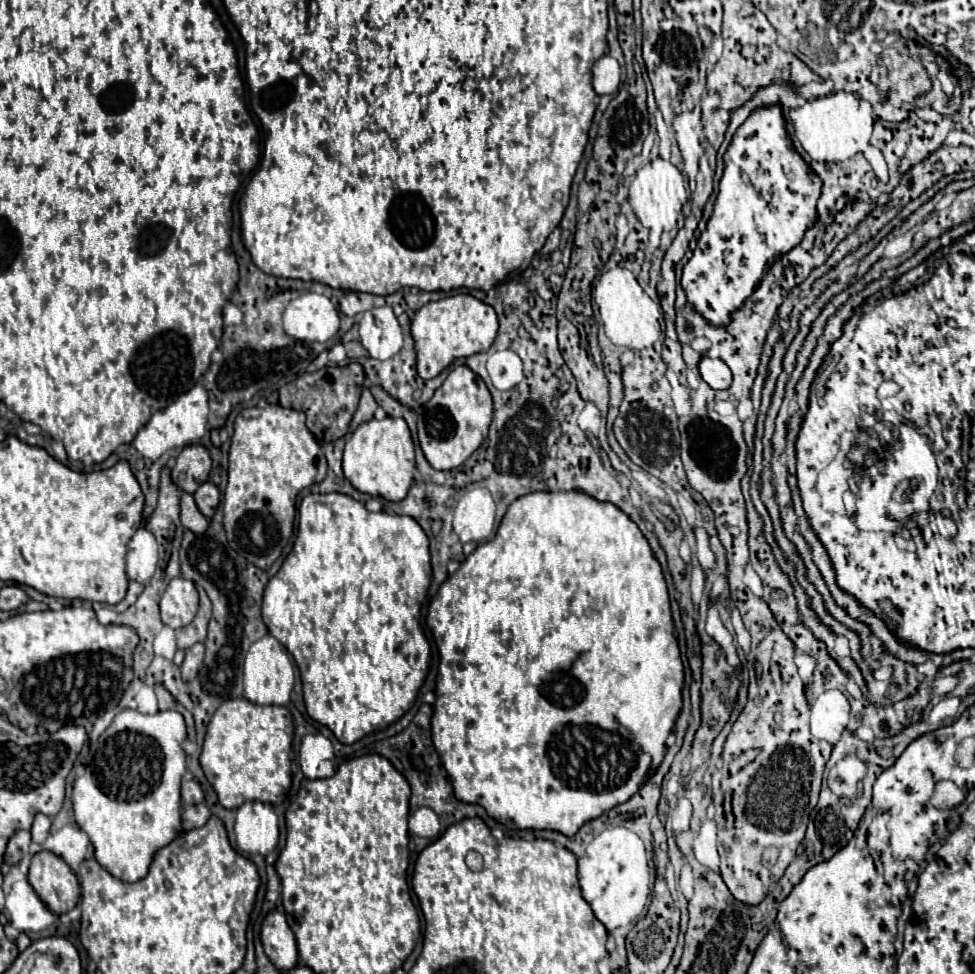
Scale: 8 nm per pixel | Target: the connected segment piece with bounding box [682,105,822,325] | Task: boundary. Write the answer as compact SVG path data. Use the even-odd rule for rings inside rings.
M778 105L754 111L744 121L724 155L724 163L726 169L720 181L714 213L698 239L694 255L682 271L682 287L686 291L688 303L712 325L728 323L730 313L738 309L748 295L752 295L770 265L782 253L790 251L792 247L796 247L796 243L800 243L804 231L816 221L816 201L822 187L820 177L808 171L808 165L792 149Z

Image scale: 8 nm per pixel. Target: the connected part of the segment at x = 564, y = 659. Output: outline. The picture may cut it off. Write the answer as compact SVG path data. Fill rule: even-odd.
M540 491L516 499L500 521L496 537L478 545L460 569L440 585L438 593L430 601L426 625L432 631L440 653L432 741L452 781L456 799L482 805L508 829L552 829L572 837L584 823L628 801L660 765L666 749L664 741L682 707L684 667L672 633L674 623L662 569L636 523L632 523L628 515L612 503L596 503L596 499L580 491Z

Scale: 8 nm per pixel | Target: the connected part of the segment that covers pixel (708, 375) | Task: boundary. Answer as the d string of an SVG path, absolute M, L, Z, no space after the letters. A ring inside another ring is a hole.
M702 357L698 363L698 371L712 389L728 389L732 383L732 371L722 359Z

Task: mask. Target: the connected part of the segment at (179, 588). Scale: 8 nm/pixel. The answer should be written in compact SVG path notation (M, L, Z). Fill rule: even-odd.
M176 577L168 583L162 599L160 599L160 613L162 621L172 627L188 625L198 611L198 591L192 581L184 577Z

